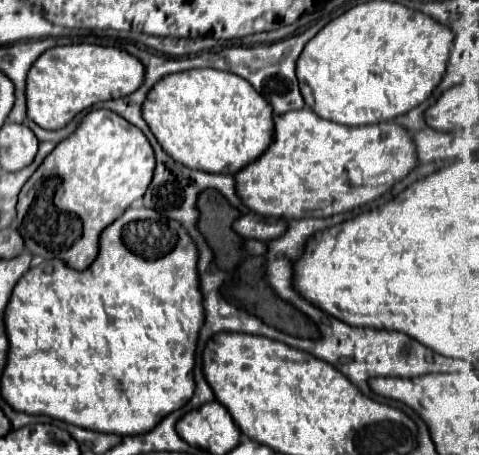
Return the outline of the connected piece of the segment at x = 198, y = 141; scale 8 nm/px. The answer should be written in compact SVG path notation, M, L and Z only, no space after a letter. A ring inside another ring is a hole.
M191 69L163 77L143 103L143 119L153 129L153 135L161 147L177 163L191 169L223 175L235 175L253 163L269 149L275 135L273 107L265 101L265 97L261 97L243 77L217 69Z

